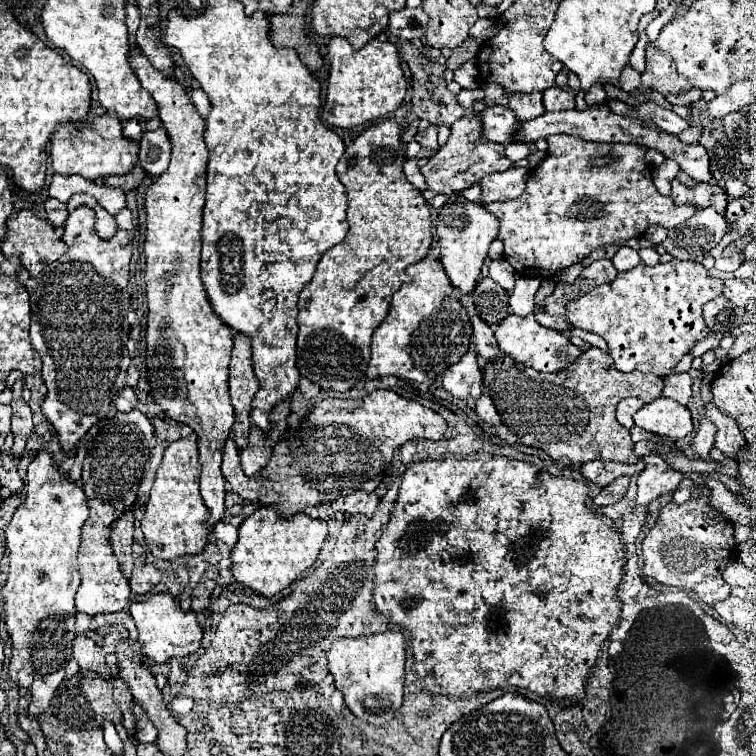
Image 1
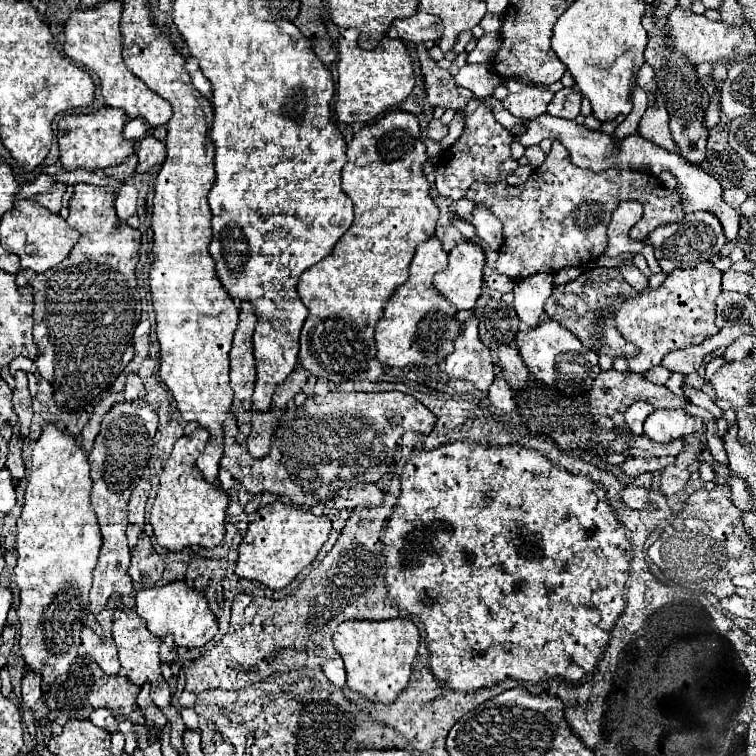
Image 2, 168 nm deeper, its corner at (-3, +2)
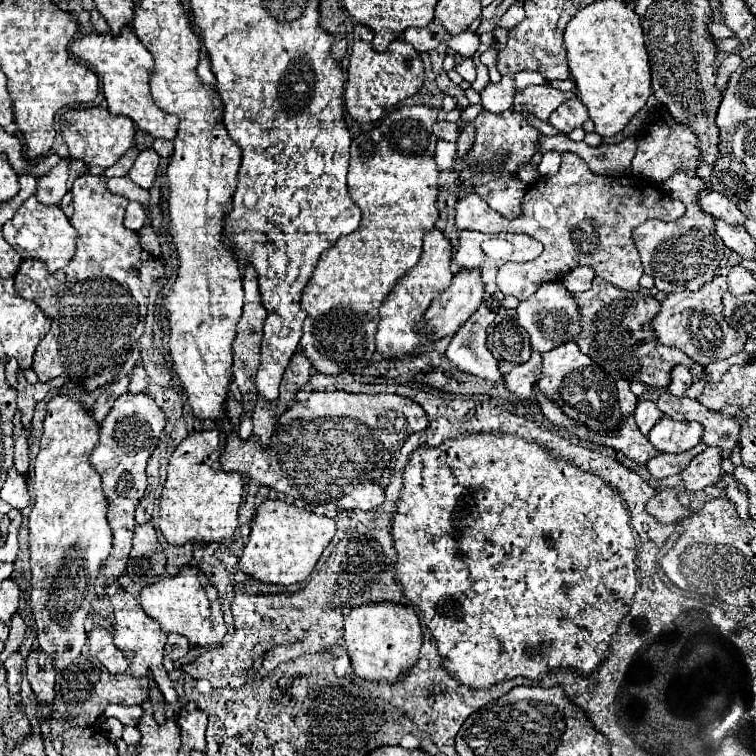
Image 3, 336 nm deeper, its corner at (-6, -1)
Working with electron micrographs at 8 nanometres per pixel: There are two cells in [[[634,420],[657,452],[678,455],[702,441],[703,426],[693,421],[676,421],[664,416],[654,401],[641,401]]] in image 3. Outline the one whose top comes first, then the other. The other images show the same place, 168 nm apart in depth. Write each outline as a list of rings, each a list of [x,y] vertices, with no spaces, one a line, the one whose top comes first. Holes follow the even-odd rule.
[[[650,400],[641,401],[636,406],[634,413],[636,425],[644,436],[648,435],[655,423],[664,416],[664,413],[657,407],[656,402]]]
[[[663,416],[646,437],[657,452],[678,455],[702,441],[703,426],[693,421],[676,421]]]

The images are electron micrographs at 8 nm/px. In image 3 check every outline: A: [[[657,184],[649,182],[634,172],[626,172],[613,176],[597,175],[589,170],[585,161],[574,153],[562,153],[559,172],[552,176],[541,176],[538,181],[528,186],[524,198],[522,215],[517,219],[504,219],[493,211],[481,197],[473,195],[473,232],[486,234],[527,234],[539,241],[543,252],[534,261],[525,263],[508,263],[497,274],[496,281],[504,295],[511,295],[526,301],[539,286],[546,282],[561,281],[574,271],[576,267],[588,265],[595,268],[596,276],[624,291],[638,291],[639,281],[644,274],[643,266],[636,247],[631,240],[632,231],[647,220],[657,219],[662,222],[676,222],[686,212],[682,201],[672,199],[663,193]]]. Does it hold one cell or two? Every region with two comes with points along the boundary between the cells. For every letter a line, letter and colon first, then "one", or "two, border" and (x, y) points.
A: one

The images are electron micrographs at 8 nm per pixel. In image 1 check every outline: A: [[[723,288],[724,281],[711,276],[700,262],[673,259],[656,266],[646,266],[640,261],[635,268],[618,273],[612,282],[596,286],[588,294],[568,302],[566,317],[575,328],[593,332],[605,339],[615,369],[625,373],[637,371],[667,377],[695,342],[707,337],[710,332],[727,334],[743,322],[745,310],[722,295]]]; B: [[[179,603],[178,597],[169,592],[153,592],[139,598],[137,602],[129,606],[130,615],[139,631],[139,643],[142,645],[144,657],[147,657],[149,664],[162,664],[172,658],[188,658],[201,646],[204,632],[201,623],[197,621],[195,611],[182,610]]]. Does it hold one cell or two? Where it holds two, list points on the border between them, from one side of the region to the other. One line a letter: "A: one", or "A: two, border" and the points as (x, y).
A: two, border (721, 295), (717, 295), (702, 306), (704, 323), (711, 331)
B: one

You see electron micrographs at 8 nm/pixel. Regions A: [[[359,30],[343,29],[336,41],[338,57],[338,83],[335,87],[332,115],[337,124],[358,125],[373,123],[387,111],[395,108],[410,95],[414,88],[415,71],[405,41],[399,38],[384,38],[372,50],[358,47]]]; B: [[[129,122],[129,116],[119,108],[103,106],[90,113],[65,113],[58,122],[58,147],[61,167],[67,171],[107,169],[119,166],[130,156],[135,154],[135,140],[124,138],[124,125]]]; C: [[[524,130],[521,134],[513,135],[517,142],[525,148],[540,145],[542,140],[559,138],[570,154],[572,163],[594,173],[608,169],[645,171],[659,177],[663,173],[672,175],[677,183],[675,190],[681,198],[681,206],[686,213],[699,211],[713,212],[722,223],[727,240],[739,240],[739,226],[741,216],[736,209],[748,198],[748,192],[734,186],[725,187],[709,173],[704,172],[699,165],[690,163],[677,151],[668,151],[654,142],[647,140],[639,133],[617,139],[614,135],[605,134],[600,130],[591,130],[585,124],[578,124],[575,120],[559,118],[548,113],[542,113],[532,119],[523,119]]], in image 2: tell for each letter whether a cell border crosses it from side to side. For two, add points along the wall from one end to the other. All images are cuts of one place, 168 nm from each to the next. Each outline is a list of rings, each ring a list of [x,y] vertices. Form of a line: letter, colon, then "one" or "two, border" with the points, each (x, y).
A: one
B: one
C: two, border (724, 186), (721, 197), (735, 209)

